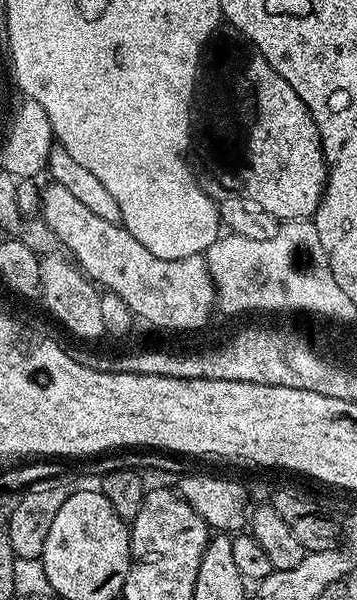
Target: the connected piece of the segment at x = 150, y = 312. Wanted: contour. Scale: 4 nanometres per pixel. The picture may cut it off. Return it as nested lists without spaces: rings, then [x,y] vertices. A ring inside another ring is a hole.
[[[52,182],[46,184],[47,186],[41,188],[40,219],[44,220],[47,226],[51,226],[58,245],[62,249],[65,247],[69,250],[68,255],[75,261],[77,268],[93,284],[100,286],[106,292],[119,294],[119,298],[127,302],[127,306],[138,321],[146,320],[157,328],[178,328],[181,332],[189,332],[192,328],[201,328],[208,322],[213,308],[215,312],[217,288],[213,285],[209,267],[205,265],[204,255],[188,256],[178,260],[155,258],[151,250],[147,250],[121,224],[98,218],[92,210],[87,210],[87,206],[83,206],[83,202],[78,202],[64,186]]]

